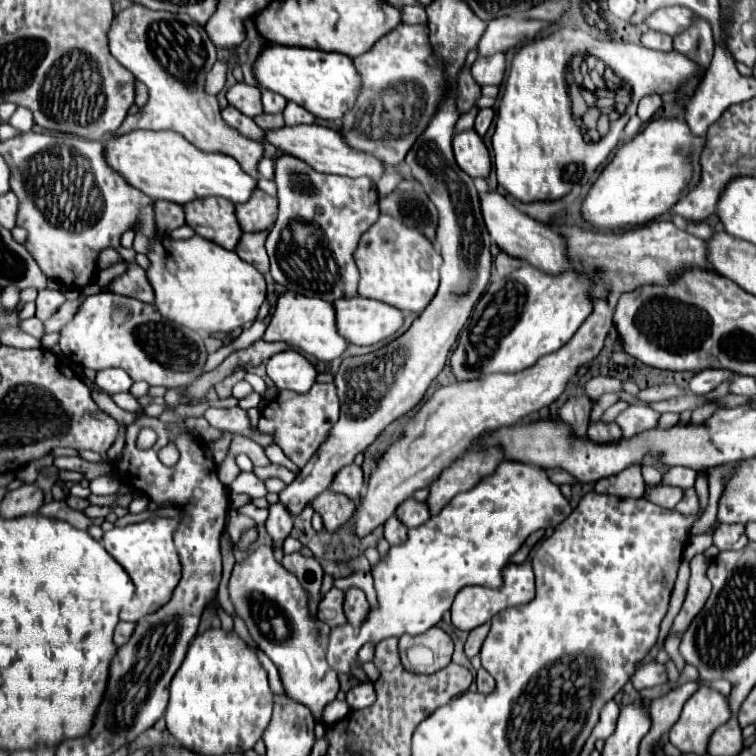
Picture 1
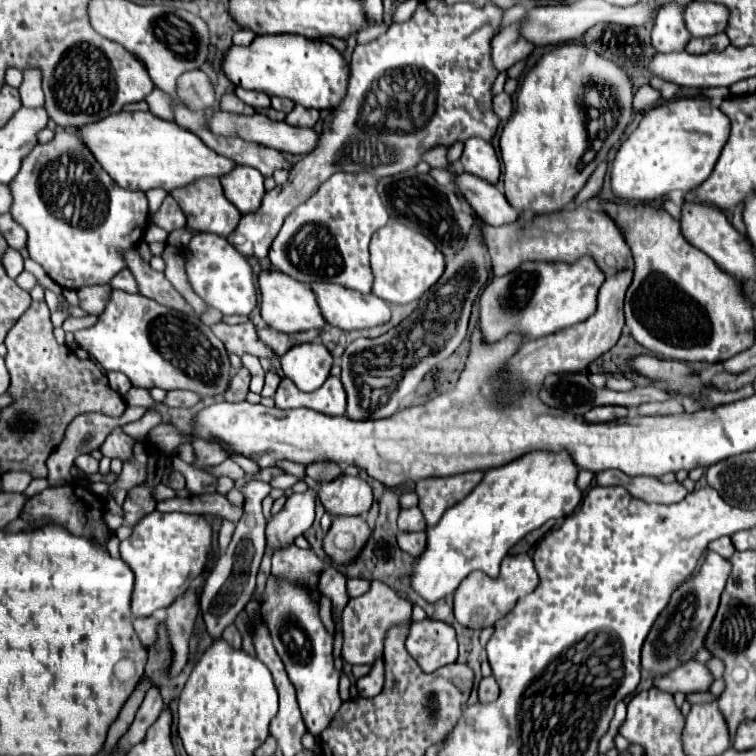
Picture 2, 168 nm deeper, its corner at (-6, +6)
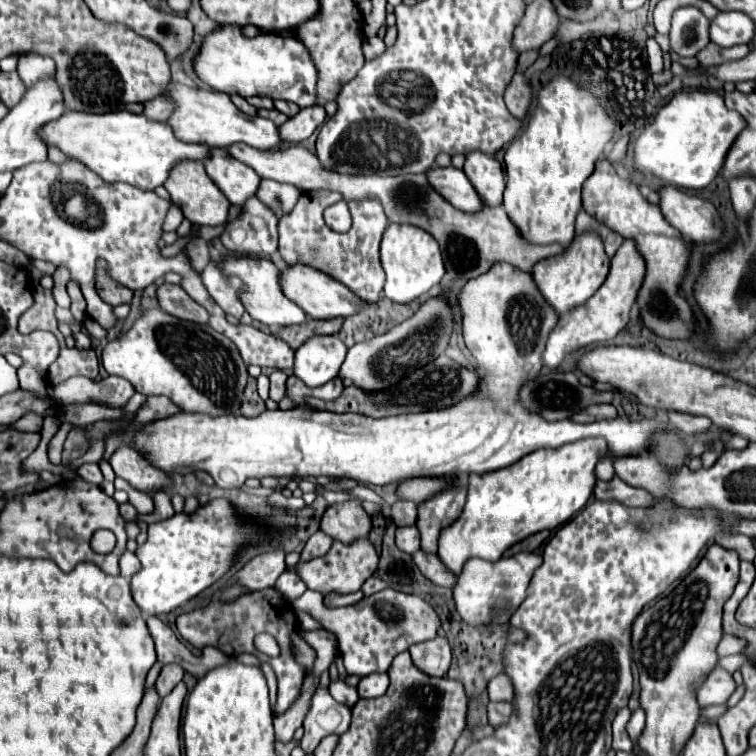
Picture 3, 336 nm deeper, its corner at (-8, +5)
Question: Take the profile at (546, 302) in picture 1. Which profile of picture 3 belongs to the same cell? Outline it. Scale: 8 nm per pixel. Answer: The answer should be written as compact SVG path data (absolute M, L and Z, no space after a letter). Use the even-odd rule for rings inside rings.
M584 233L574 241L574 245L570 245L570 249L564 255L538 261L530 273L538 291L552 305L556 315L564 315L584 305L596 293L596 289L604 283L608 269L610 269L610 259L604 253L600 237L596 233Z

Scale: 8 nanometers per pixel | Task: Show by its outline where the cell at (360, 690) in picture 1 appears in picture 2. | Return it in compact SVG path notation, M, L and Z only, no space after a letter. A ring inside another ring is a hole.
M381 658L372 666L372 670L366 676L362 676L356 682L356 688L358 688L358 696L372 698L382 690L382 686L384 686L384 662Z

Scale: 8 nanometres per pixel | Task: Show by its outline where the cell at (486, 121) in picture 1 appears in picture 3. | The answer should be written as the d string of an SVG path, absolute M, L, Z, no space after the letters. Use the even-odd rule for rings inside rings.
M516 73L512 77L512 81L510 81L510 85L506 87L504 103L506 103L508 111L514 113L514 117L524 119L526 117L526 111L530 107L530 95L532 95L532 89L526 83L524 75L522 73Z

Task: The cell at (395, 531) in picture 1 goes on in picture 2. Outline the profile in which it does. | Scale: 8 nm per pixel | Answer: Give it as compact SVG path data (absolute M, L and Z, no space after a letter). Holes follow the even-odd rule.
M426 532L398 534L398 546L412 558L416 558L416 556L420 556L420 552L424 552L424 544L426 544Z

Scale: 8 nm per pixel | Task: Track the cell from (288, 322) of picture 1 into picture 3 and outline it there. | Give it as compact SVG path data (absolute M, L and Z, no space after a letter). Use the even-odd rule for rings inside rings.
M244 257L244 259L226 259L222 263L224 273L230 275L238 275L244 285L246 291L242 293L242 303L246 307L246 311L252 315L252 319L268 325L268 327L288 327L288 325L296 325L296 323L304 323L308 319L308 315L294 303L290 301L284 293L282 293L282 285L280 285L280 275L282 271L268 259L260 259L260 257Z

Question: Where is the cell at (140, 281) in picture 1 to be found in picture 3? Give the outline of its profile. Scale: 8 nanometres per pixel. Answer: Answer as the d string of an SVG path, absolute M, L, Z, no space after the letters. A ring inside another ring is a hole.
M164 283L162 287L158 287L156 295L158 295L158 303L160 303L162 311L172 313L178 319L186 319L186 321L194 321L194 323L208 321L206 309L202 309L180 285Z

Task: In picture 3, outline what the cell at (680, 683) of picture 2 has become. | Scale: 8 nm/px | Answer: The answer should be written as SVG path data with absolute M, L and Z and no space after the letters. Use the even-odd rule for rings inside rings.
M714 667L702 681L700 687L696 687L696 701L700 707L706 705L722 705L728 701L728 697L734 693L736 685L728 671L722 667Z

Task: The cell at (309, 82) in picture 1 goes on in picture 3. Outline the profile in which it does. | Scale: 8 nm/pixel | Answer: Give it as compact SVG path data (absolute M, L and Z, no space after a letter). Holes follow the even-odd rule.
M224 25L204 39L202 51L194 59L194 69L204 83L220 93L236 93L240 97L260 95L290 101L300 107L316 105L318 69L306 45L294 35L260 33L258 37L248 39L242 37L240 27Z

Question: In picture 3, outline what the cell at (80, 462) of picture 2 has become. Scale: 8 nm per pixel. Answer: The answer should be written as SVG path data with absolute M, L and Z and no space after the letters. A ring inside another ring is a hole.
M84 463L78 467L78 475L82 479L86 479L88 483L94 483L94 485L100 485L102 483L102 471L98 467L98 463Z

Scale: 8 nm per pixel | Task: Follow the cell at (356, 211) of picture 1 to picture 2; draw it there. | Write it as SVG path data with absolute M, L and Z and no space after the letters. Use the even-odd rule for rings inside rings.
M346 172L332 174L330 180L326 180L314 196L310 196L304 204L300 204L292 214L286 216L282 230L274 238L268 252L272 266L304 284L332 282L358 290L362 294L370 294L374 276L368 262L368 244L372 234L388 222L388 212L376 192L376 182L378 180L372 174L346 174Z

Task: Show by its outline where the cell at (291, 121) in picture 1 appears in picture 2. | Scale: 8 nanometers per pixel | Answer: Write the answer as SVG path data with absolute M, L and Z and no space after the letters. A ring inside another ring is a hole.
M294 106L294 110L286 116L286 124L292 126L314 126L318 122L320 114L314 108L304 108L304 106Z

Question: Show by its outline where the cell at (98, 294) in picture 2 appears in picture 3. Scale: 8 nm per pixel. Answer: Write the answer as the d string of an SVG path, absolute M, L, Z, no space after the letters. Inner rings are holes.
M98 269L98 281L96 283L104 283L104 285L98 285L98 295L102 301L106 301L108 305L116 307L116 305L122 305L122 303L130 303L132 301L132 293L130 289L126 289L124 285L118 285L116 281L112 281L110 277L106 277L106 271L104 269Z

